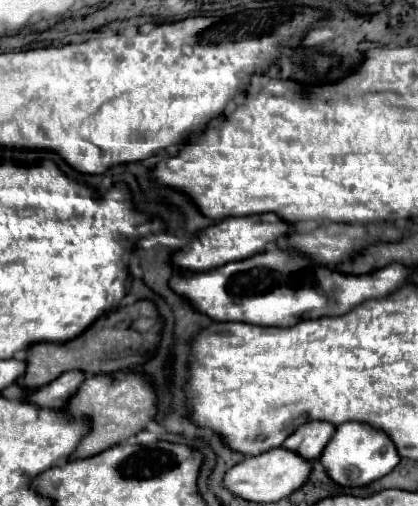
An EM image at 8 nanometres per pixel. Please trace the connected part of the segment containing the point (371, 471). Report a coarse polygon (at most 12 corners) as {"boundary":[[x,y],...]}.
{"boundary":[[343,423],[321,465],[361,487],[399,463],[395,443],[369,423]]}

